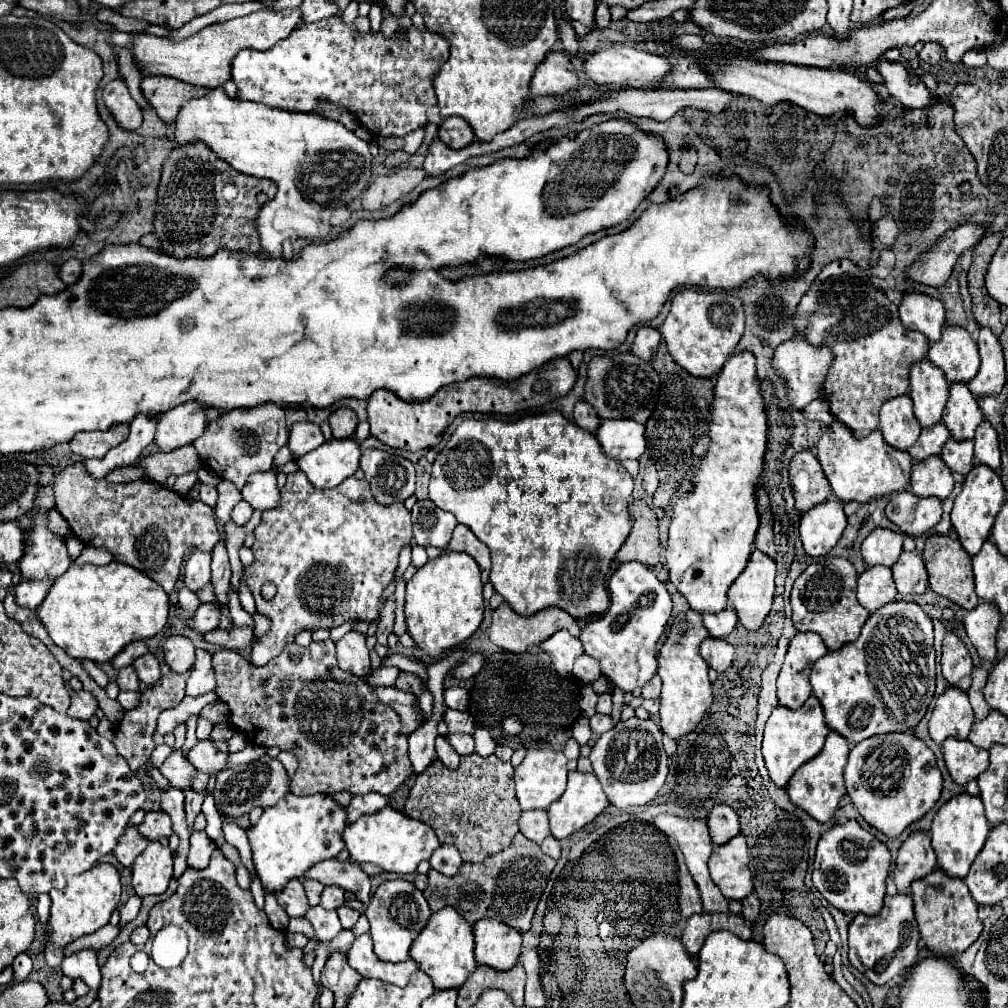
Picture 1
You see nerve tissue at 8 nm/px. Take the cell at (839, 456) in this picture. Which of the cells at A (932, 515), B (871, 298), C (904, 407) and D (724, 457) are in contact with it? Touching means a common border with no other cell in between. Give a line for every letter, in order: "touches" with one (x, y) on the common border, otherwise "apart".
A: touches (897, 492)
B: touches (851, 430)
C: touches (889, 443)
D: apart

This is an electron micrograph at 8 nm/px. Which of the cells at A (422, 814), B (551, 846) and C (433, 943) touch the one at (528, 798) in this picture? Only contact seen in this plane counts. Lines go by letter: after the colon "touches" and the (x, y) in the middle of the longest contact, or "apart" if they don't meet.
A: touches (515, 790)
B: apart
C: apart

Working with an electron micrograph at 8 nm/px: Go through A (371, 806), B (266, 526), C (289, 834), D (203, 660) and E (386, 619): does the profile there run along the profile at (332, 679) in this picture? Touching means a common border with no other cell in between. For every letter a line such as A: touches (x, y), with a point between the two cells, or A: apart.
A: touches (372, 792)
B: touches (270, 659)
C: touches (310, 794)
D: touches (214, 672)
E: apart

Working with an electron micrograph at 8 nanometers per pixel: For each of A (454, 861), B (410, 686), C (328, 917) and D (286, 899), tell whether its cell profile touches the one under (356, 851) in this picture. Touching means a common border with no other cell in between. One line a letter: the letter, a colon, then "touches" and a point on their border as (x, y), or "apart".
A: touches (433, 851)
B: apart
C: apart
D: apart

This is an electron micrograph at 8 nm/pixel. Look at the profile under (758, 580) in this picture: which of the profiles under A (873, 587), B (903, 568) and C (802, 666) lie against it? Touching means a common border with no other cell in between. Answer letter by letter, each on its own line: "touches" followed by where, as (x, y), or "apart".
A: apart
B: apart
C: apart

